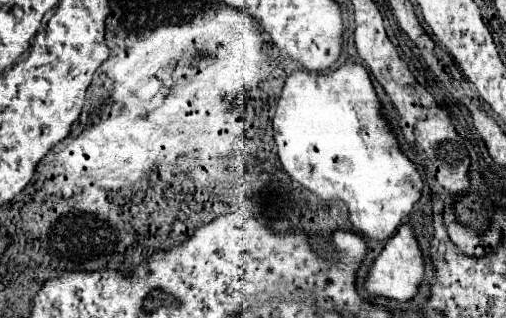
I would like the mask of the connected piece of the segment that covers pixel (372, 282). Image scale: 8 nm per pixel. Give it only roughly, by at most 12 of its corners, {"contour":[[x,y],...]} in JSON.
{"contour":[[401,226],[365,276],[365,292],[405,302],[423,278],[413,230]]}

